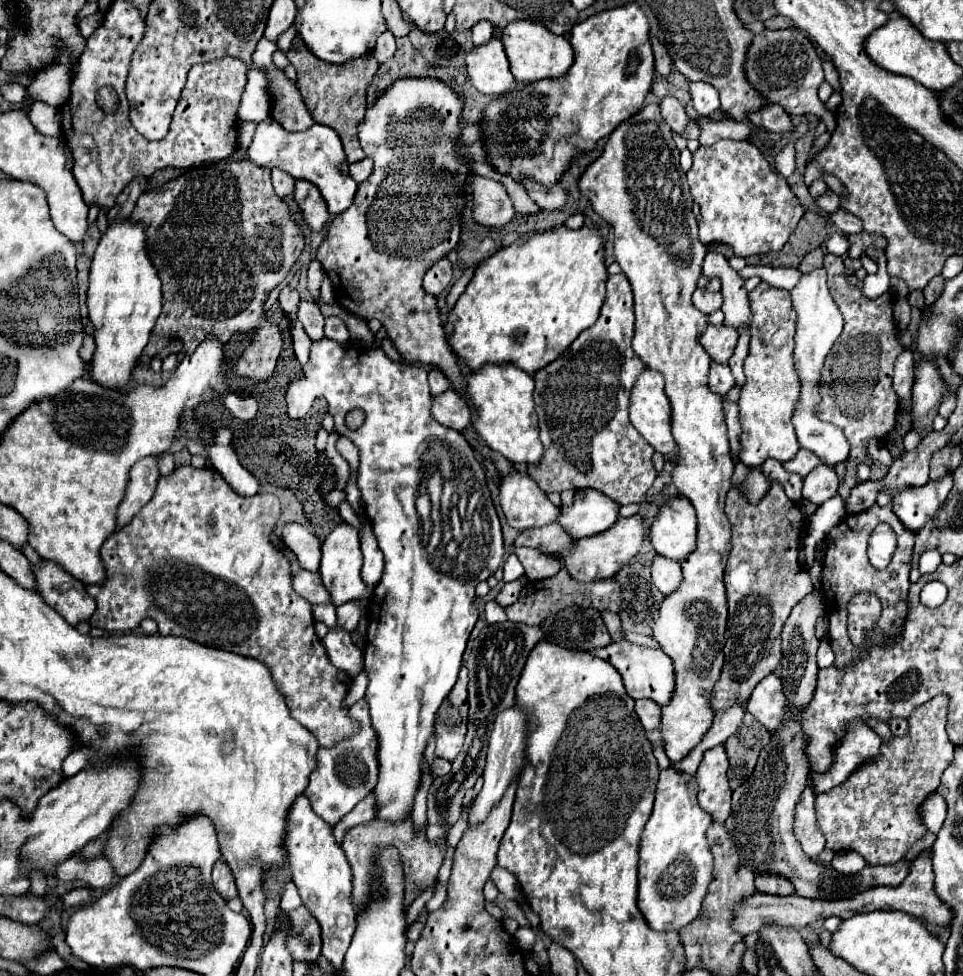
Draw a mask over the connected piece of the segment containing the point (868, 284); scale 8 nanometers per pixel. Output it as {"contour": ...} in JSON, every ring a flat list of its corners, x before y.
{"contour":[[869,250,871,254,877,256,877,274,867,275,863,281,862,292,868,298,875,299,877,296,883,296,887,290,889,290,889,274,887,274,887,268,885,268,885,252,883,250]]}

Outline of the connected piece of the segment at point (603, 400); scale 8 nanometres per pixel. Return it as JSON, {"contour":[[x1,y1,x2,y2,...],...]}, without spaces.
{"contour":[[615,274,607,278,607,296,601,308,599,320,583,330,579,338,569,346,555,362,541,368,535,378,535,408,539,416,541,442,545,454,541,462,529,464,529,476,539,484,543,492,563,492,563,490,583,490,595,488,605,492,617,504,641,502,649,486,653,486,657,472,653,468,651,456,653,446,641,438,641,434,629,422,629,394,635,380,647,368,641,358,631,348,633,338,633,294,631,284,625,274]]}

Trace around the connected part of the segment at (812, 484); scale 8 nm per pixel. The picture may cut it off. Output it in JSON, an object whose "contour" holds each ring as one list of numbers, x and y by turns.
{"contour":[[821,464,805,476,803,498,821,506,825,500,837,494,837,488,839,488,839,480,835,476,835,470,831,466]]}

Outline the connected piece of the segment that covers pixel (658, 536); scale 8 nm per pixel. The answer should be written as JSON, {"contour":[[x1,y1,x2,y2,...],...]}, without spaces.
{"contour":[[673,498,657,512,649,528,649,538,657,554,673,560,683,560,695,550,697,514,687,498]]}

